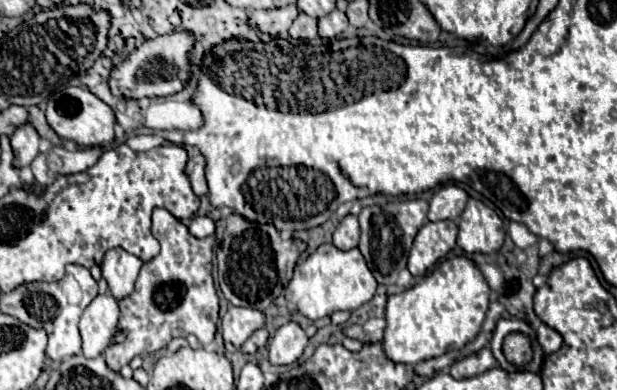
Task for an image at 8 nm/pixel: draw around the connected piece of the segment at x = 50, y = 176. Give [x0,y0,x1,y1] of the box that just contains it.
[32,146,108,186]

